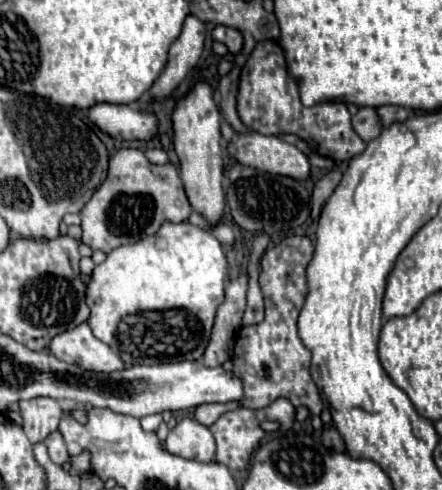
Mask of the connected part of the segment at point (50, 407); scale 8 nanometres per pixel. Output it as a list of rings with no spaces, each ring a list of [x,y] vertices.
[[[32,398],[20,402],[22,428],[30,442],[44,440],[50,432],[54,432],[62,418],[62,408],[52,398]]]

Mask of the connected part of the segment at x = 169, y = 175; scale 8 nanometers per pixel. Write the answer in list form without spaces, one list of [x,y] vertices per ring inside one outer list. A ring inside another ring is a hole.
[[[122,148],[110,158],[108,176],[82,208],[82,242],[92,250],[112,252],[118,246],[134,244],[158,232],[162,222],[184,222],[192,214],[178,170],[172,164],[156,166],[142,150]]]

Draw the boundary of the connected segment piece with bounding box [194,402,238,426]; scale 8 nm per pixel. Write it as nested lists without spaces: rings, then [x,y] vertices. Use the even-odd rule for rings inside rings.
[[[226,402],[226,404],[200,404],[194,410],[194,418],[196,418],[196,422],[200,422],[204,426],[212,426],[224,412],[230,412],[234,408],[238,408],[236,402]]]

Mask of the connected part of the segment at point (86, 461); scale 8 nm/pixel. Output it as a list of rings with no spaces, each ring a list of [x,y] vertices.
[[[80,452],[80,454],[76,454],[76,456],[70,456],[70,460],[64,464],[64,468],[66,468],[70,474],[90,472],[90,470],[92,470],[90,452]]]

